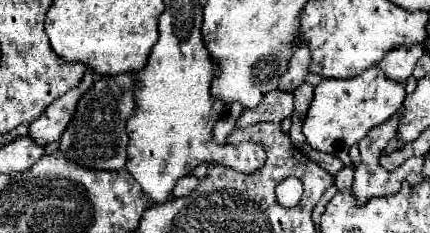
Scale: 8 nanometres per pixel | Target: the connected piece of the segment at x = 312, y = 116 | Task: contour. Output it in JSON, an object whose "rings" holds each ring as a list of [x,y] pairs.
{"rings":[[[378,66],[368,68],[366,72],[350,78],[350,80],[324,78],[314,90],[314,100],[302,122],[302,132],[313,149],[334,154],[346,166],[352,166],[352,162],[348,158],[350,146],[354,142],[360,142],[368,134],[370,128],[378,126],[378,124],[386,122],[390,116],[398,114],[398,110],[404,102],[404,96],[406,96],[404,86],[386,78],[386,74]]]}

